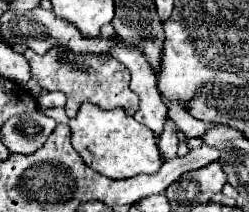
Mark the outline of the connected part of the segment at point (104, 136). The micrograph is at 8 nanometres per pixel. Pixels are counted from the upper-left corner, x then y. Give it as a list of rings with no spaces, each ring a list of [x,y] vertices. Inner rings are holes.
[[[85,102],[79,108],[79,114],[69,120],[69,128],[73,134],[73,148],[79,152],[83,162],[107,178],[125,180],[137,174],[153,174],[163,164],[153,132],[141,126],[123,108],[103,110],[97,104]]]

